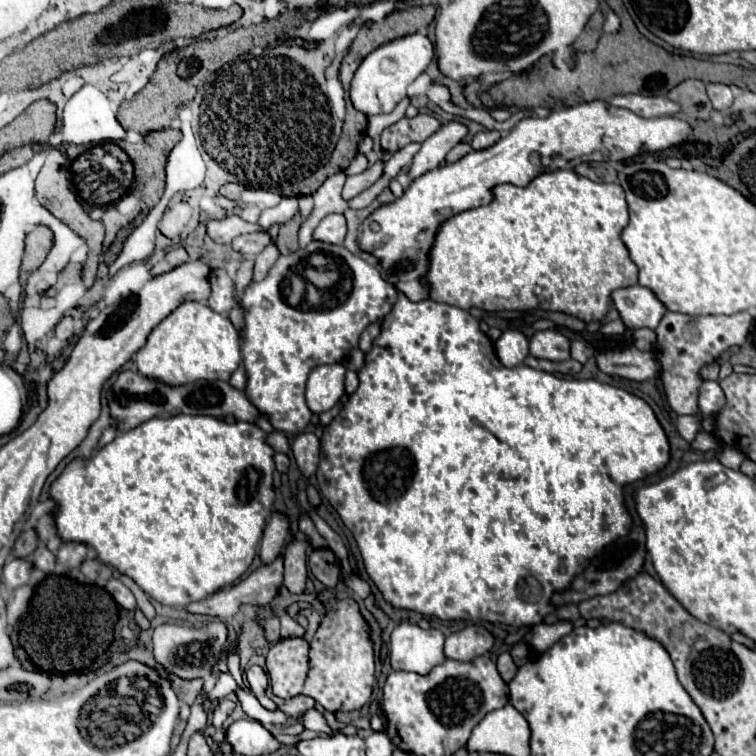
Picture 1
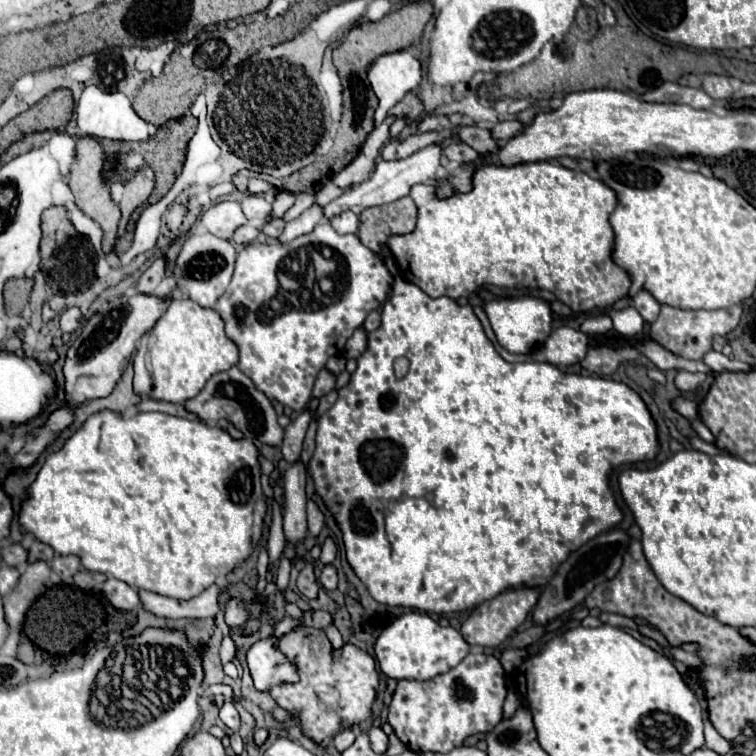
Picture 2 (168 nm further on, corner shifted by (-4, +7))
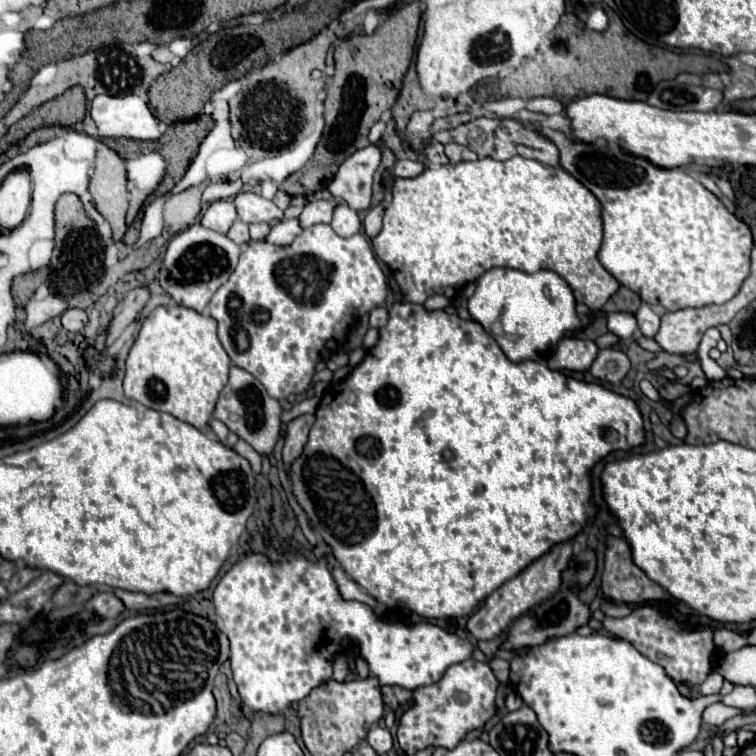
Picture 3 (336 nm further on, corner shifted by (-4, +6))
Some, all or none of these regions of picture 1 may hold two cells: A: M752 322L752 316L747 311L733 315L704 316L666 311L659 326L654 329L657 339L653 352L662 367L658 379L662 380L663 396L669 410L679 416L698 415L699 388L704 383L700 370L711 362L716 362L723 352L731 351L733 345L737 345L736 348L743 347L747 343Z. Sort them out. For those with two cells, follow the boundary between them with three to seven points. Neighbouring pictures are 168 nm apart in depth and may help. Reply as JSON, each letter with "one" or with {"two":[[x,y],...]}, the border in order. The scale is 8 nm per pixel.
{"A":"one"}

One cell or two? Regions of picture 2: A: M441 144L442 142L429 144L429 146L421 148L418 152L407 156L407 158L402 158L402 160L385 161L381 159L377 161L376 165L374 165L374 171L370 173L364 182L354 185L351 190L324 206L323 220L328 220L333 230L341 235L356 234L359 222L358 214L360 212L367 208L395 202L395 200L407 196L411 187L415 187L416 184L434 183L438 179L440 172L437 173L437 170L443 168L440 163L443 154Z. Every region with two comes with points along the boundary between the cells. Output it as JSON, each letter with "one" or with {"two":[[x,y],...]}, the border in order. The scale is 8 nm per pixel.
{"A":{"two":[[357,215],[352,211],[346,210],[340,211],[327,219]]}}

